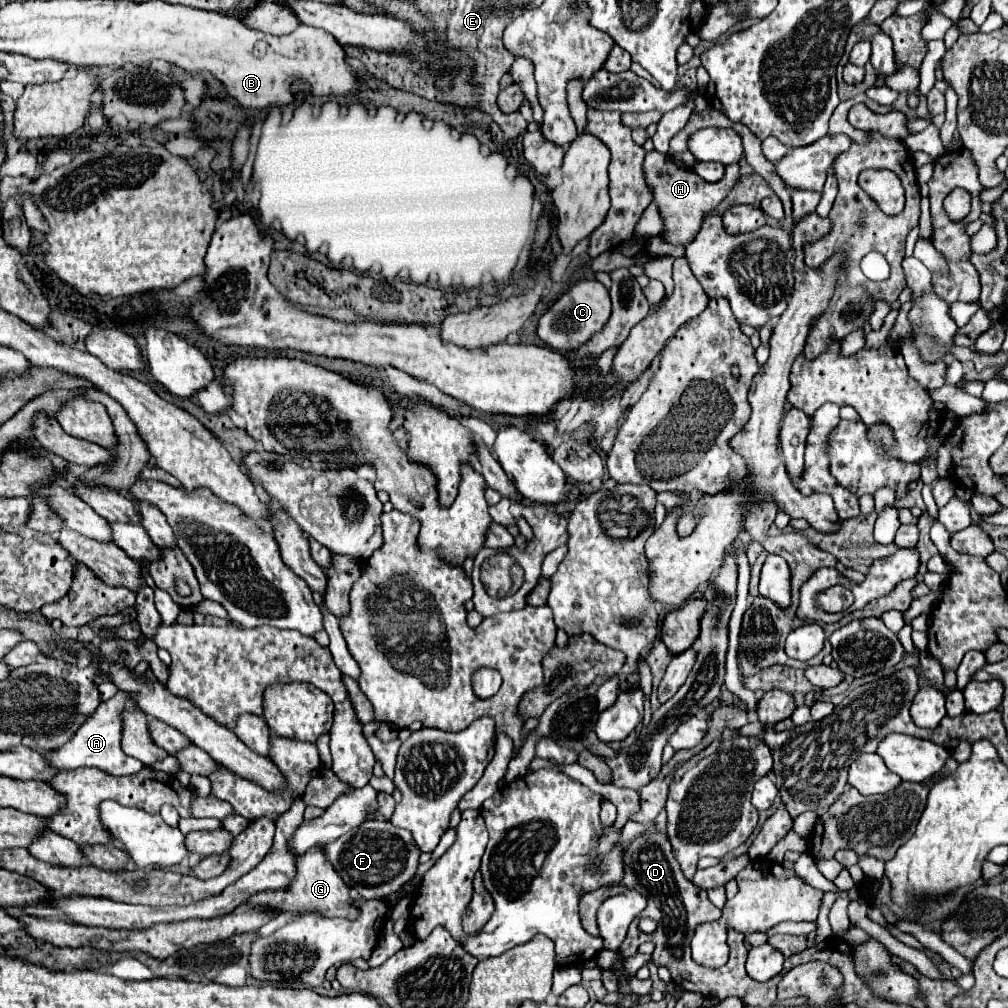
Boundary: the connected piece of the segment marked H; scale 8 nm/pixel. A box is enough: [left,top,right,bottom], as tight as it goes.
[644,151,740,245]

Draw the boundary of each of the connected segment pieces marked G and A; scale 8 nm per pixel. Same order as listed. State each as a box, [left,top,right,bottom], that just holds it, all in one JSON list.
[[252,847,356,917],[46,693,144,775]]

